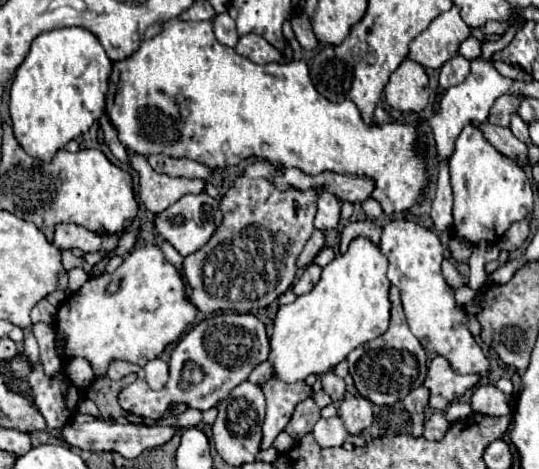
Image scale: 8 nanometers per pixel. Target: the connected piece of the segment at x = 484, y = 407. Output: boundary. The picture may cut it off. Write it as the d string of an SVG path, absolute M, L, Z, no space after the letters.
M481 385L471 395L471 409L483 415L509 415L511 413L511 397L501 393L495 385Z

